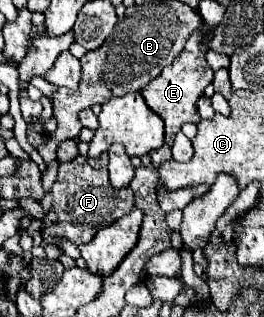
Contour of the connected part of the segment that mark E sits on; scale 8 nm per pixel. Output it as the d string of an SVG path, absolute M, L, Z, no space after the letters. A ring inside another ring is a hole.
M203 21L201 29L197 33L193 33L193 37L189 37L189 41L185 43L181 57L177 57L177 61L173 61L173 65L167 65L159 73L159 77L155 77L153 81L149 81L149 85L145 85L145 89L141 89L141 97L147 103L147 107L151 111L157 111L165 123L165 145L161 149L157 149L155 155L151 155L151 161L155 165L163 163L163 159L171 159L171 145L173 145L173 139L179 133L183 123L187 123L187 121L199 123L201 121L201 117L195 109L195 101L203 95L205 87L213 81L213 75L215 75L215 71L205 61L205 53L209 49L211 39L213 39L213 27L209 27ZM201 33L207 33L207 39L203 39Z

